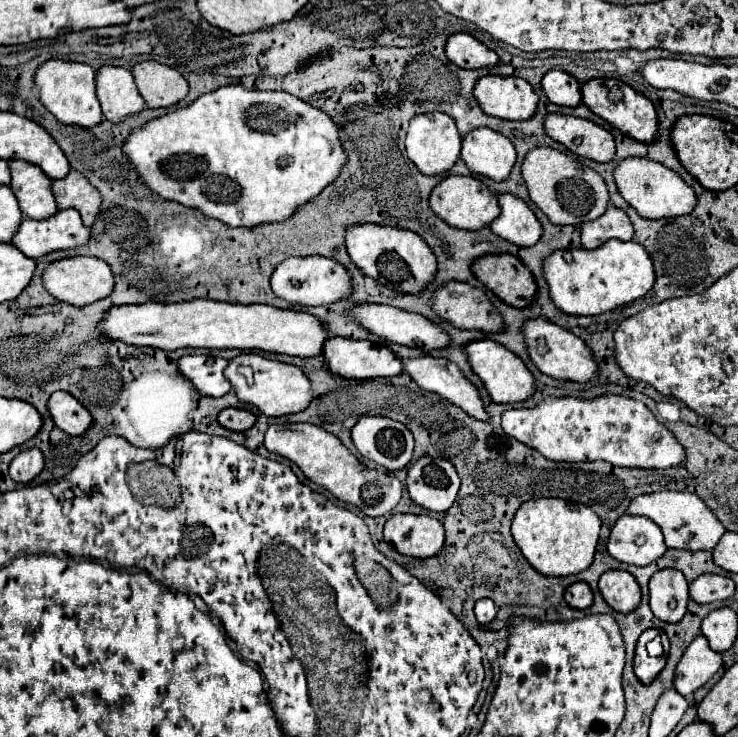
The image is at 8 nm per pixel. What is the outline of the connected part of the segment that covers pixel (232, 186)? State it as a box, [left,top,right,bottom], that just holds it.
[123,84,347,226]

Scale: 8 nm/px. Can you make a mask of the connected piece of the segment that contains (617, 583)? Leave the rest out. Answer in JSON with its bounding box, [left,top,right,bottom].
[599,570,641,612]

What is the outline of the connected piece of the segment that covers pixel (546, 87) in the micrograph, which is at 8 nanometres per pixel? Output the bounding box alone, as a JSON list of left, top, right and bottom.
[543,70,583,106]

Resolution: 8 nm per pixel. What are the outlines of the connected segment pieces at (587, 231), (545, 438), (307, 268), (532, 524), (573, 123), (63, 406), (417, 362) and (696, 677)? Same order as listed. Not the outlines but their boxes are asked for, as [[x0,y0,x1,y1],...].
[[581,206,635,250],[501,396,685,470],[271,254,353,306],[511,498,601,576],[545,114,615,162],[49,392,93,436],[403,356,491,420],[675,636,721,696]]

